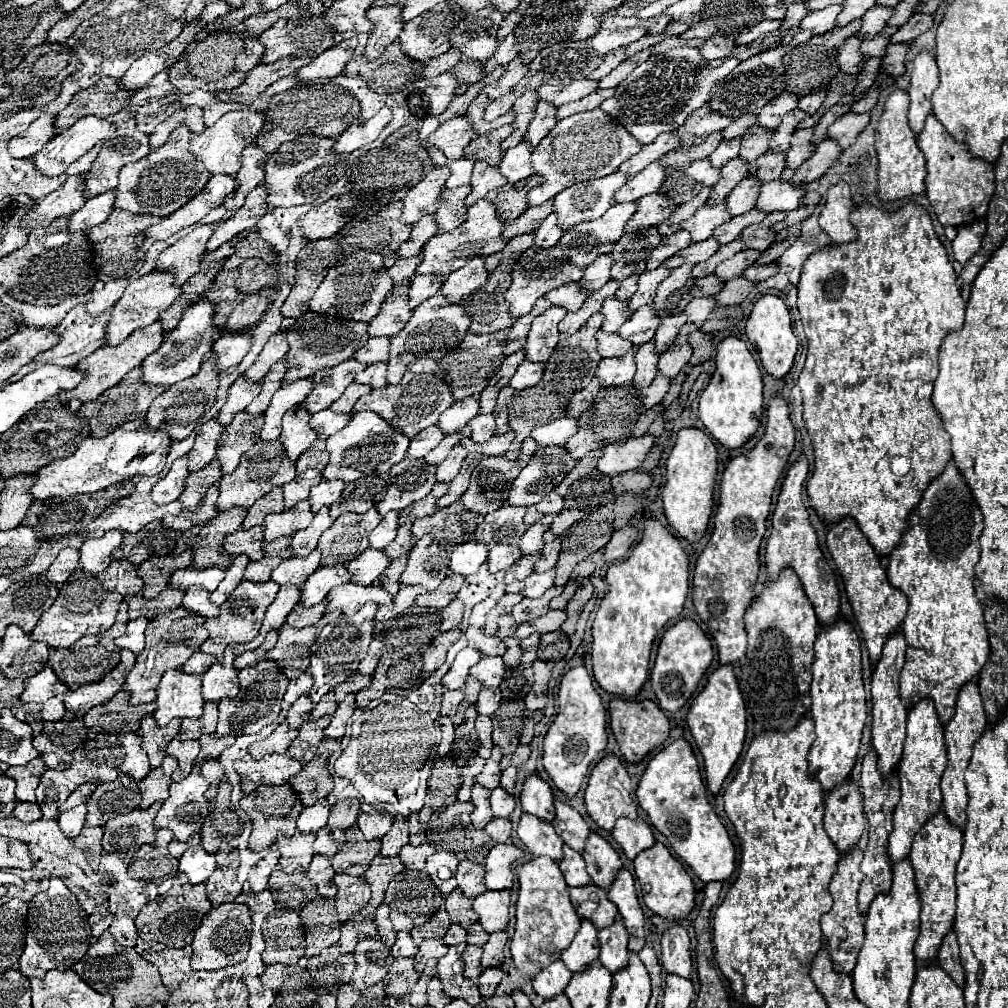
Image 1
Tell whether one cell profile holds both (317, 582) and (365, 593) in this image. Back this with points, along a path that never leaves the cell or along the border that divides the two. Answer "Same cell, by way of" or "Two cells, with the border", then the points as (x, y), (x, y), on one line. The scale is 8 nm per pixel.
Two cells, with the border (325, 601), (326, 595), (331, 590), (333, 590), (334, 587), (339, 587), (340, 585), (344, 585), (344, 583), (349, 582)

